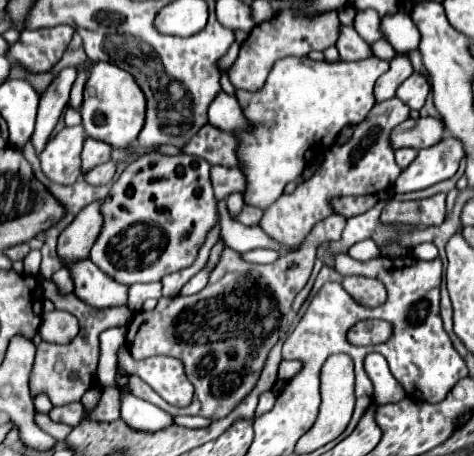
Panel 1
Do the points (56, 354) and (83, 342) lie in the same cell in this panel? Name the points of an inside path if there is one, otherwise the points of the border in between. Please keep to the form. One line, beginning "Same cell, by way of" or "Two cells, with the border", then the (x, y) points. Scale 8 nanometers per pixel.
Same cell, by way of (73, 357)

